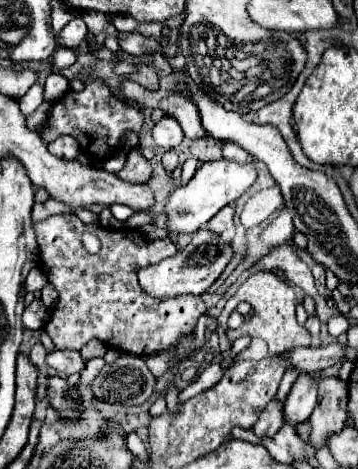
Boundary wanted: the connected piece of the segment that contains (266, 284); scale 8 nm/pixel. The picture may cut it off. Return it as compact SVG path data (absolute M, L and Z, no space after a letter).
M258 271L252 273L242 285L240 289L234 293L234 297L230 301L238 301L235 306L241 302L248 302L252 305L254 313L252 313L251 321L244 322L237 329L226 330L226 335L231 343L242 336L250 336L251 338L264 339L268 345L268 353L270 355L278 355L284 353L288 347L308 347L310 345L310 335L308 331L296 323L296 295L294 289L273 289L274 283L278 283L278 277L274 279L274 275L270 271Z

